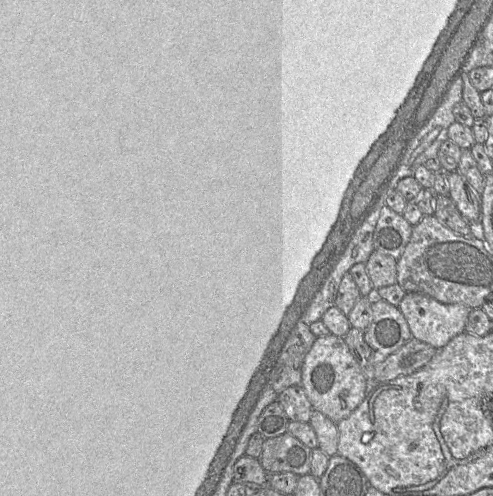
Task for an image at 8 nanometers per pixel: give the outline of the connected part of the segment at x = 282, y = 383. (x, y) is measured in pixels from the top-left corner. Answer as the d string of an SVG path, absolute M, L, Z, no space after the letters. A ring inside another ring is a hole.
M298 323L270 379L270 386L277 394L288 387L302 384L303 363L316 338L308 325Z

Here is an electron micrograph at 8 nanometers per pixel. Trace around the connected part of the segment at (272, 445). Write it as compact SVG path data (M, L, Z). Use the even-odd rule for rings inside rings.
M286 431L280 436L264 439L262 452L258 459L268 474L292 472L303 476L311 472L311 452L312 449Z

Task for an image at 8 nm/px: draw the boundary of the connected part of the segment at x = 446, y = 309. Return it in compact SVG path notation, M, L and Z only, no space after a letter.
M406 293L399 305L413 338L436 349L447 345L466 329L471 309L462 304L443 304L419 293Z

